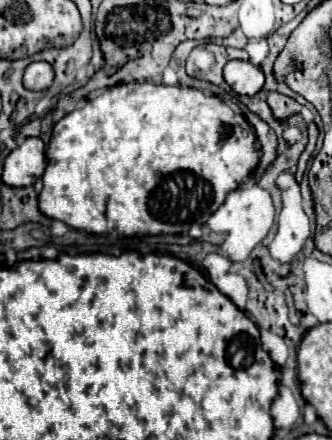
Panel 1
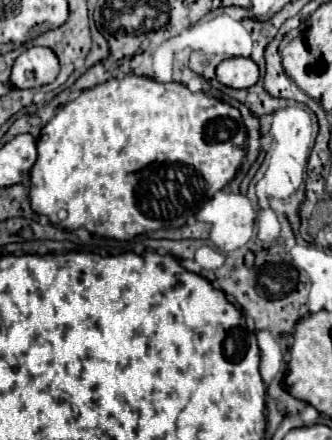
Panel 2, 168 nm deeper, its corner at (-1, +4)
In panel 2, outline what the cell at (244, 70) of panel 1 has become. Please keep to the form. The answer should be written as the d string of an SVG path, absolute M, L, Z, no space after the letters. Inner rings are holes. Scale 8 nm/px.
M229 58L217 66L217 78L229 88L251 88L259 80L259 68L251 58Z

